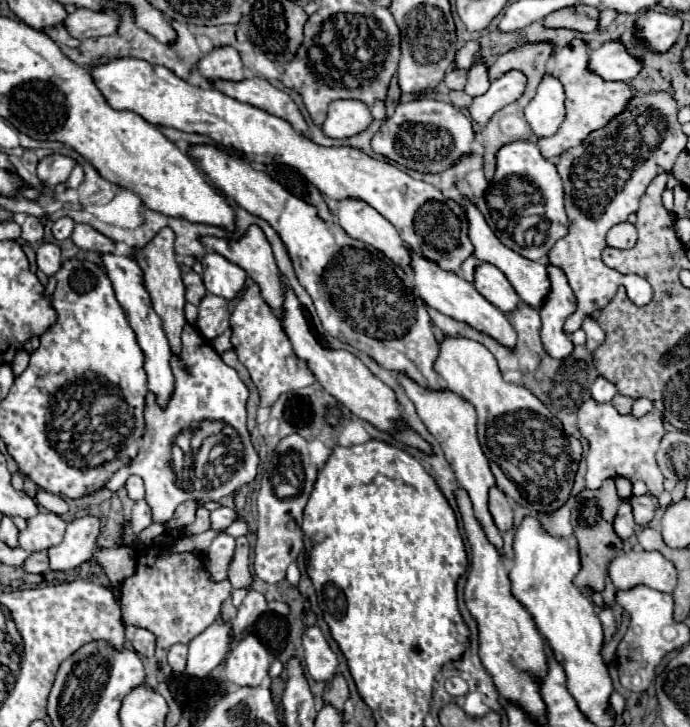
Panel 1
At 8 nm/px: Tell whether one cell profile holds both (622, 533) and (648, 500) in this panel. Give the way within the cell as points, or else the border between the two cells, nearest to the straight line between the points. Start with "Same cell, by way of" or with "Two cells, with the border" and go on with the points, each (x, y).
Two cells, with the border (629, 500), (630, 508), (632, 508), (636, 526), (638, 526), (639, 528)

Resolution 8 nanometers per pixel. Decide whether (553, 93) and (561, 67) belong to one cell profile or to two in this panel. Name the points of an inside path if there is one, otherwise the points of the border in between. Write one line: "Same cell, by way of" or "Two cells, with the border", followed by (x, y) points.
Two cells, with the border (539, 137), (550, 137), (557, 133), (557, 129), (565, 120), (566, 115), (563, 85), (561, 85), (557, 77), (548, 72)

